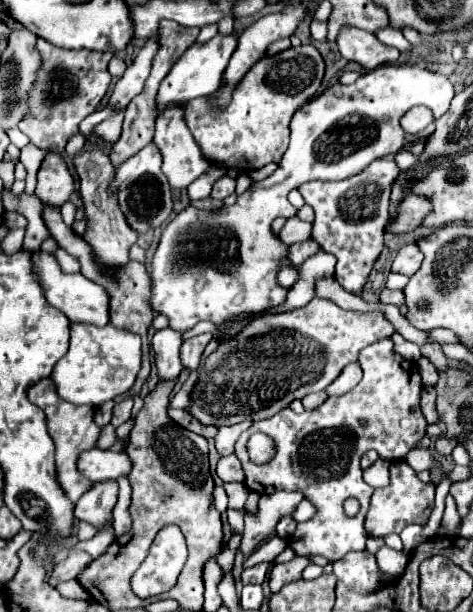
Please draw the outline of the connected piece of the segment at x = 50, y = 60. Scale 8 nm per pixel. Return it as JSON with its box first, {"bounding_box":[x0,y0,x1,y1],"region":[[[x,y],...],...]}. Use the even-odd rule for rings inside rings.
{"bounding_box":[19,38,111,152],"region":[[[37,38],[37,50],[41,52],[43,66],[39,70],[39,80],[31,92],[29,106],[31,114],[19,124],[19,130],[31,138],[31,142],[41,150],[63,152],[67,140],[77,134],[79,122],[99,108],[99,102],[109,90],[111,74],[107,70],[111,52],[91,52],[91,50],[67,50]],[[49,100],[55,100],[49,106]]]}

